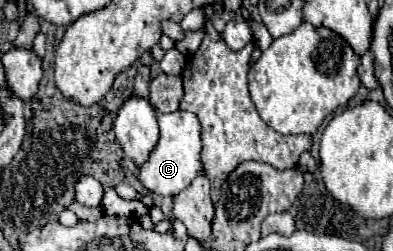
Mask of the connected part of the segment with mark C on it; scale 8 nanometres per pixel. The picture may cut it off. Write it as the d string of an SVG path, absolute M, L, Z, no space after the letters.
M168 112L168 114L158 114L158 126L160 126L160 140L156 148L152 150L148 162L140 170L140 182L154 194L158 196L176 196L180 194L202 170L200 162L200 150L202 150L202 128L200 120L194 112Z

